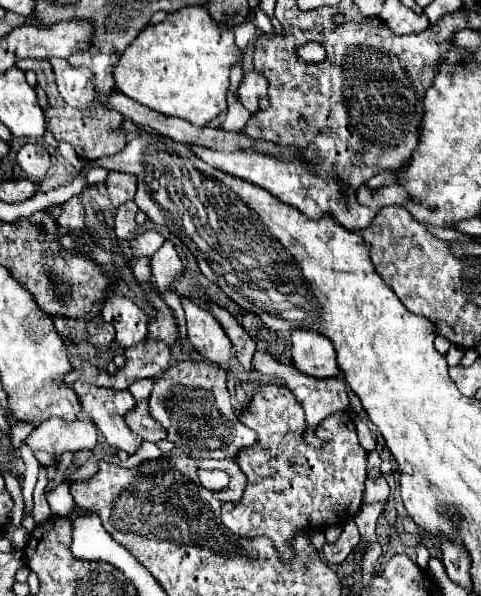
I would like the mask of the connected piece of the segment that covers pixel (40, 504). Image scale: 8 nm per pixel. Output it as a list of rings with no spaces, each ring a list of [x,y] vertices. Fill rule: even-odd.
[[[40,465],[40,475],[38,475],[38,483],[34,487],[34,521],[36,525],[42,525],[46,519],[52,517],[52,511],[50,511],[50,505],[46,501],[46,495],[44,495],[44,487],[48,485],[48,475],[46,475],[46,465]]]

